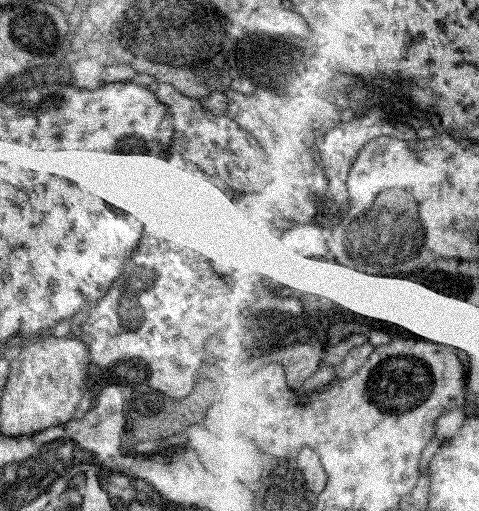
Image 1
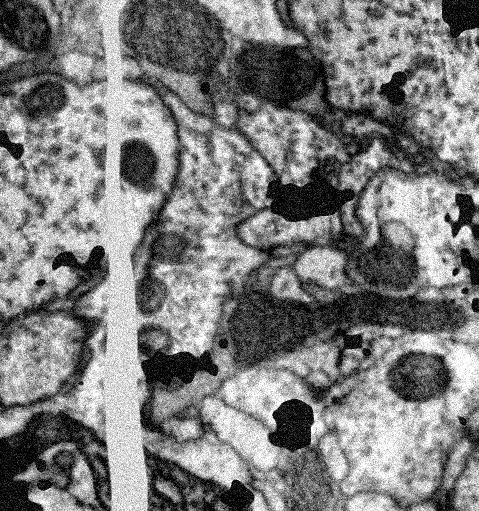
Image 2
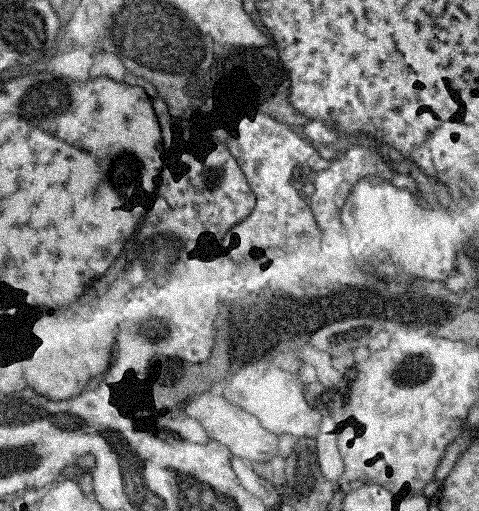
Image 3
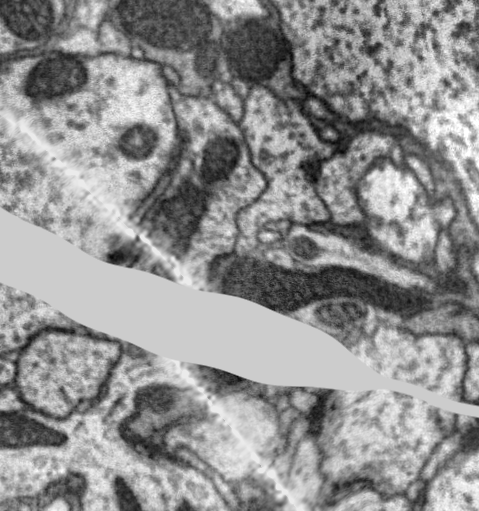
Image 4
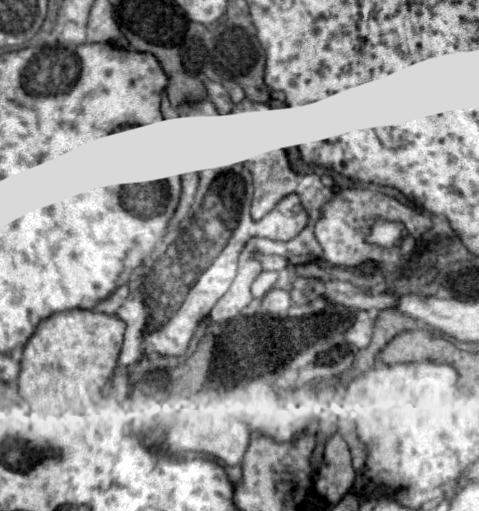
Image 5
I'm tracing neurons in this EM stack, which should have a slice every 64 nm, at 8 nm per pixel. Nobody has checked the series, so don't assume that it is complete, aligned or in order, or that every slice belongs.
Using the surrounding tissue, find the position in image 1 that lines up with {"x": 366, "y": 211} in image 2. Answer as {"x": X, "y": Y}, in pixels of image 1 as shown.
{"x": 362, "y": 183}

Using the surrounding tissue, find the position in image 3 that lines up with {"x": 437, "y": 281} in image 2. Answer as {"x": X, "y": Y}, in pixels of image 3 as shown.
{"x": 437, "y": 277}

